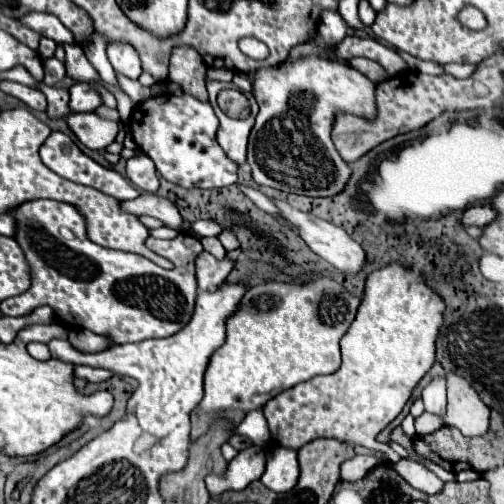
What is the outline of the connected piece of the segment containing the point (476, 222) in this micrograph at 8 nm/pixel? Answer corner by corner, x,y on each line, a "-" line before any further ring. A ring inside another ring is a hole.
486,204
486,206
472,206
468,208
462,218
460,218
460,224
466,228
466,226
478,226
478,228
484,228
486,224
490,224
492,220
496,218
496,214
492,214
492,208

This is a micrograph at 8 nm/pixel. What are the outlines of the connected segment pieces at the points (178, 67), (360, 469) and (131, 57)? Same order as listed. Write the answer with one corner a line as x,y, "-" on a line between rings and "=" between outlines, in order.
176,48
172,50
172,58
170,58
170,82
178,84
182,88
182,92
208,102
208,92
204,86
206,80
206,64
200,58
200,54
196,54
196,50
190,48
=
356,456
348,462
342,464
342,480
346,482
358,482
362,480
374,466
378,464
378,460
374,456
=
118,42
118,44
108,46
108,60
110,60
116,74
122,74
130,80
138,80
138,76
142,74
138,54
126,42

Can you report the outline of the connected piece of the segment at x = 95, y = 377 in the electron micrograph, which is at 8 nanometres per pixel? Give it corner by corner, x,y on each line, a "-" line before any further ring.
76,366
74,368
74,376
76,378
84,378
88,382
104,382
110,376
114,376
112,372
104,370
104,368
92,368
92,366

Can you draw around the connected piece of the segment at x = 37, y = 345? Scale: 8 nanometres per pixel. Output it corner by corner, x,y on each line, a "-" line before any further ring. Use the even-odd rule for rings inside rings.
30,342
26,348
28,348
28,352
30,352
36,360
48,360
48,358
50,358
48,344
42,344
42,342

